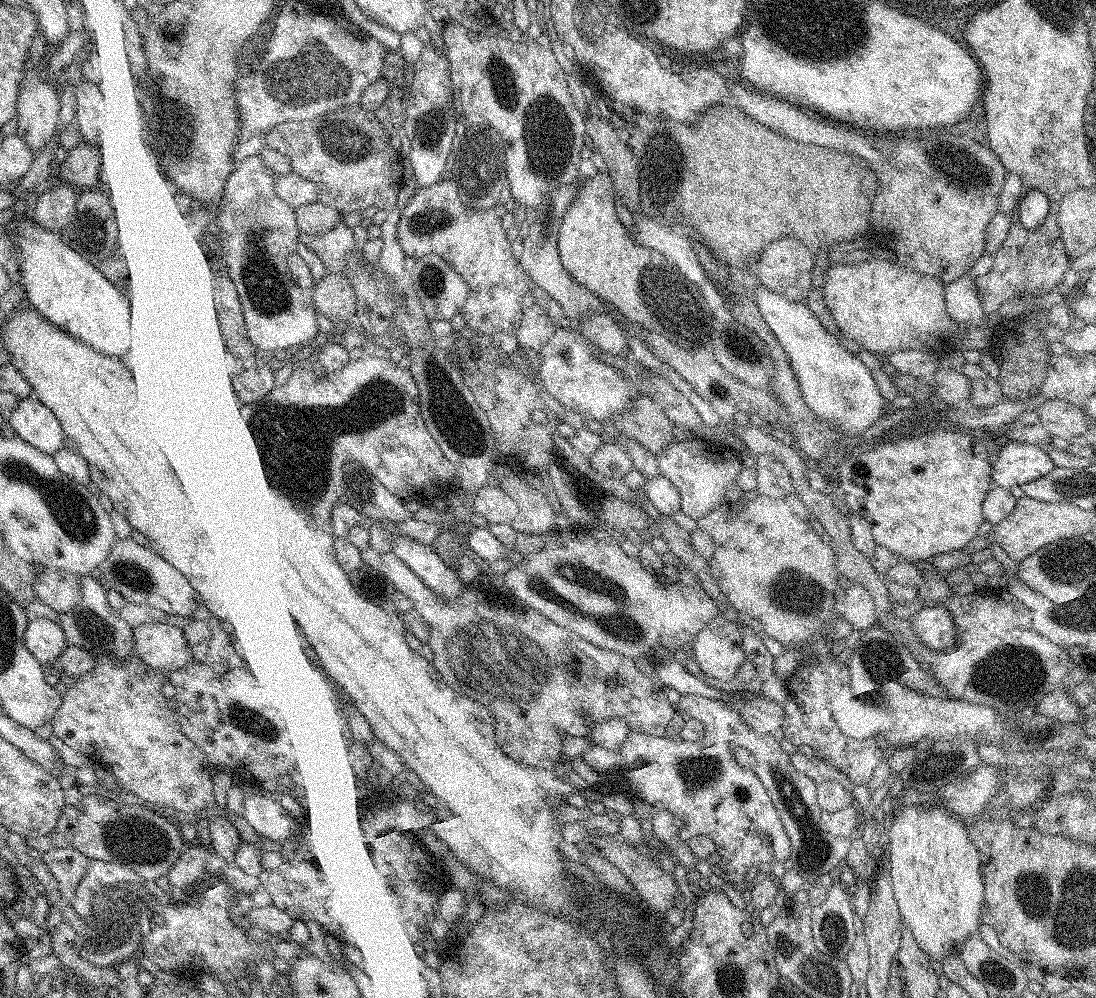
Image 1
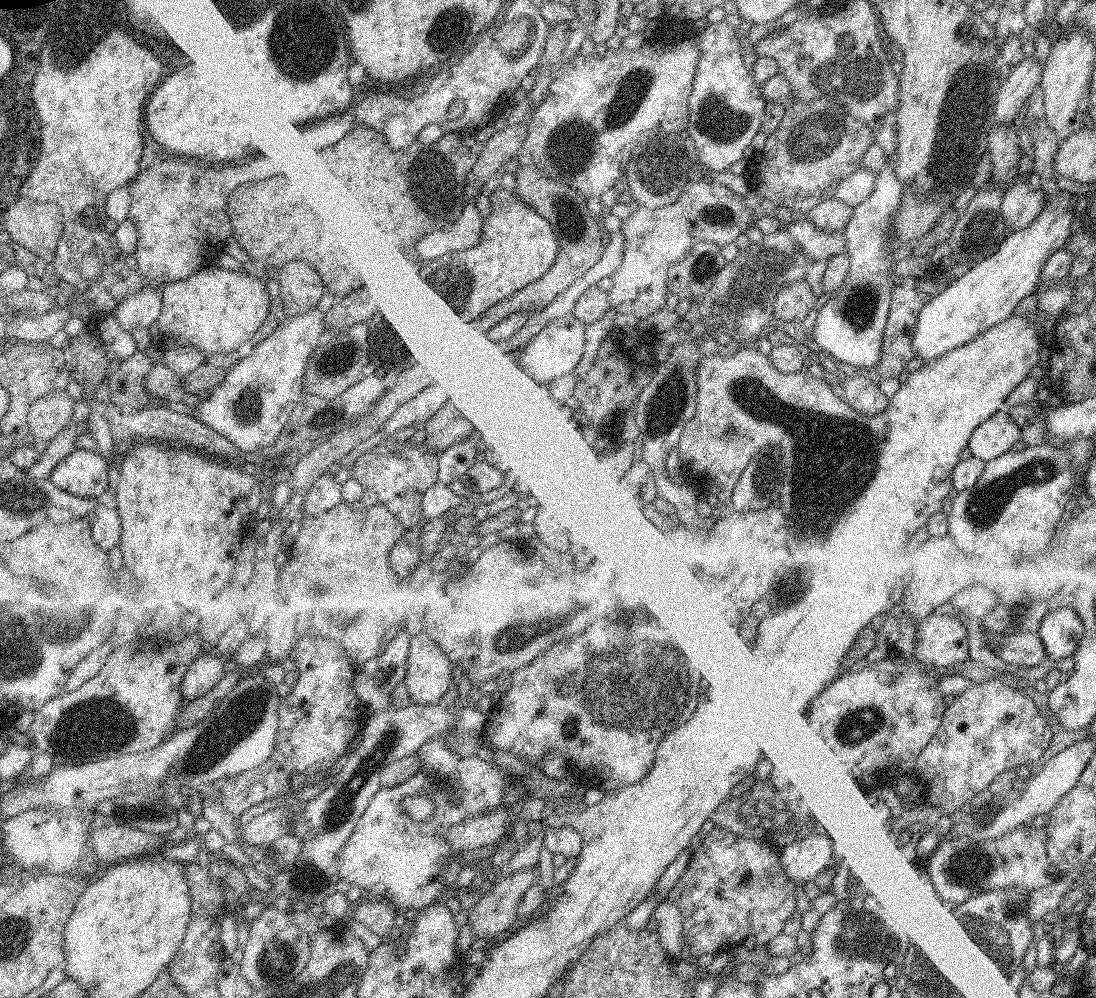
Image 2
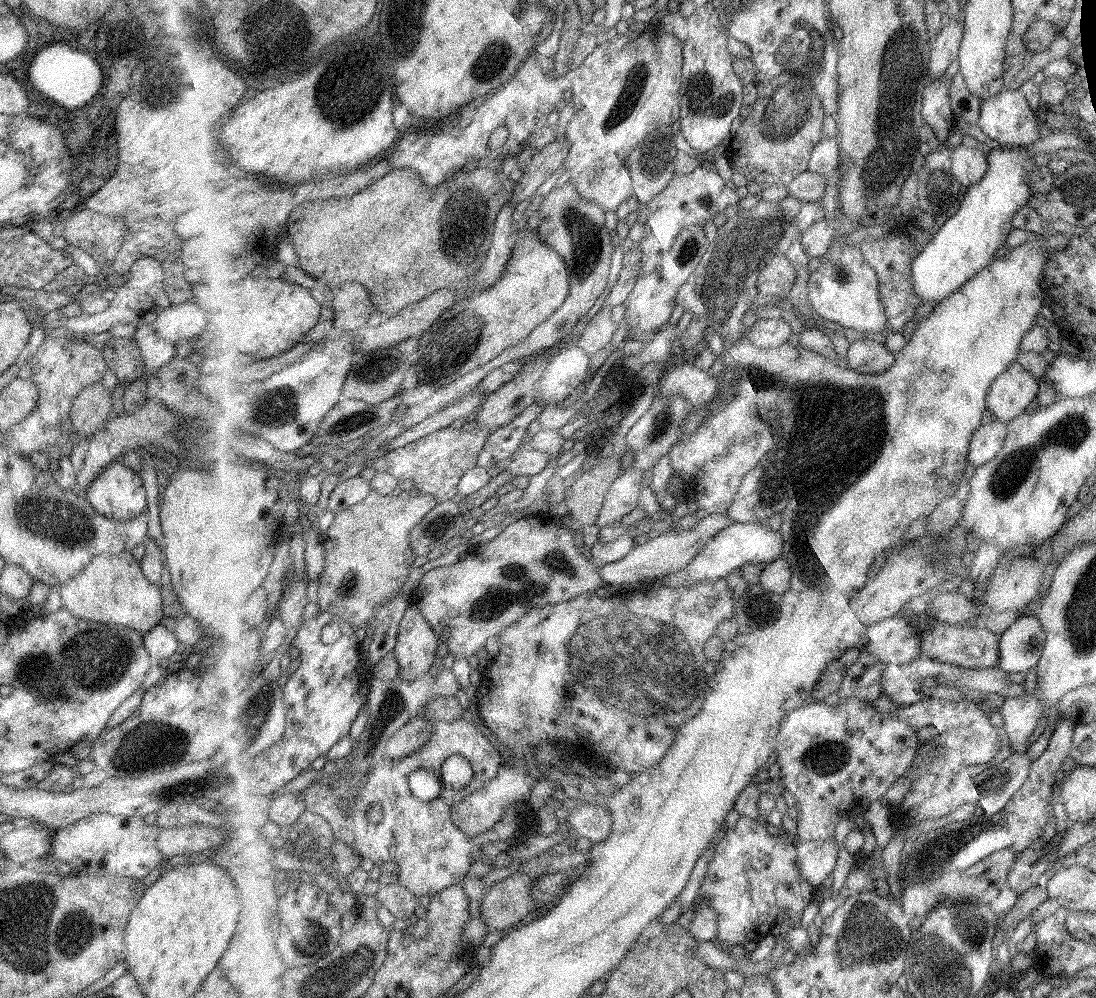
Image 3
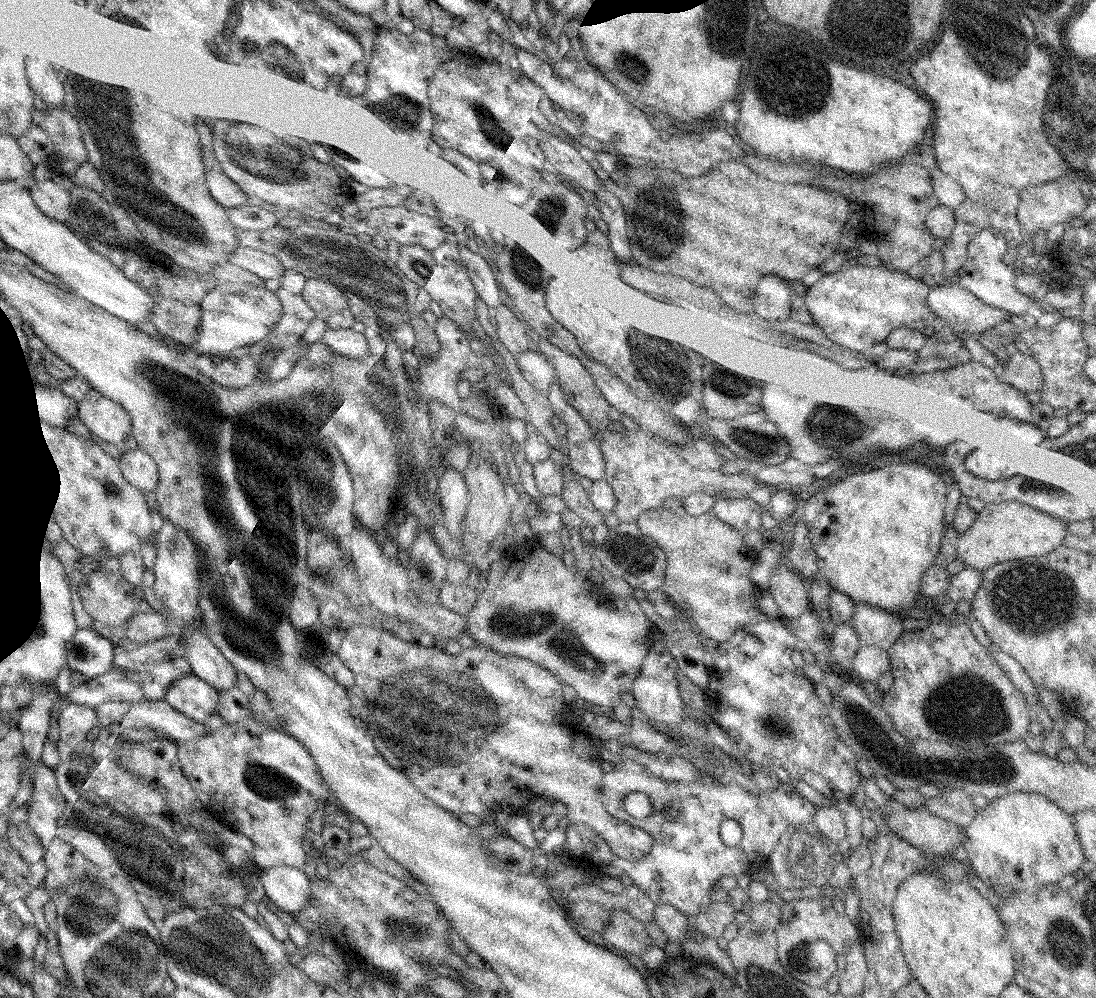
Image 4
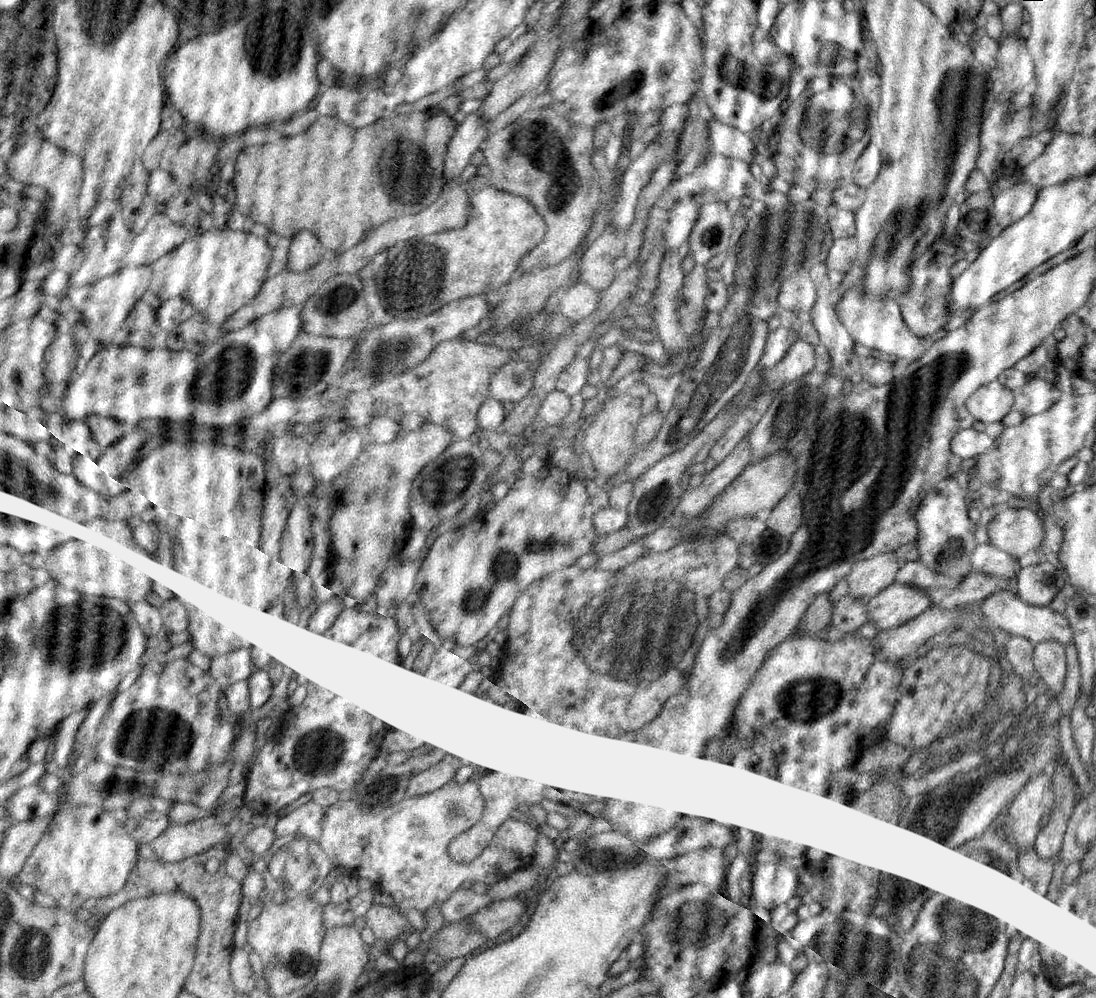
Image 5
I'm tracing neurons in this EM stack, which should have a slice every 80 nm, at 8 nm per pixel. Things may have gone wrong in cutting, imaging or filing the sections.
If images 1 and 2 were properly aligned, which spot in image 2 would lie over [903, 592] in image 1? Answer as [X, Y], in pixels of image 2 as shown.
[233, 629]

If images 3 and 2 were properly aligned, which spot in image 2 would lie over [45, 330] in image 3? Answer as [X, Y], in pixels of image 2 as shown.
[5, 334]

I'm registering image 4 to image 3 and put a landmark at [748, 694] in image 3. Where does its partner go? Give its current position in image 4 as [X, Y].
[332, 732]

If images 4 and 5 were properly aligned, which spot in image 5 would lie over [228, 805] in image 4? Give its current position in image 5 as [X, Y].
[860, 732]

